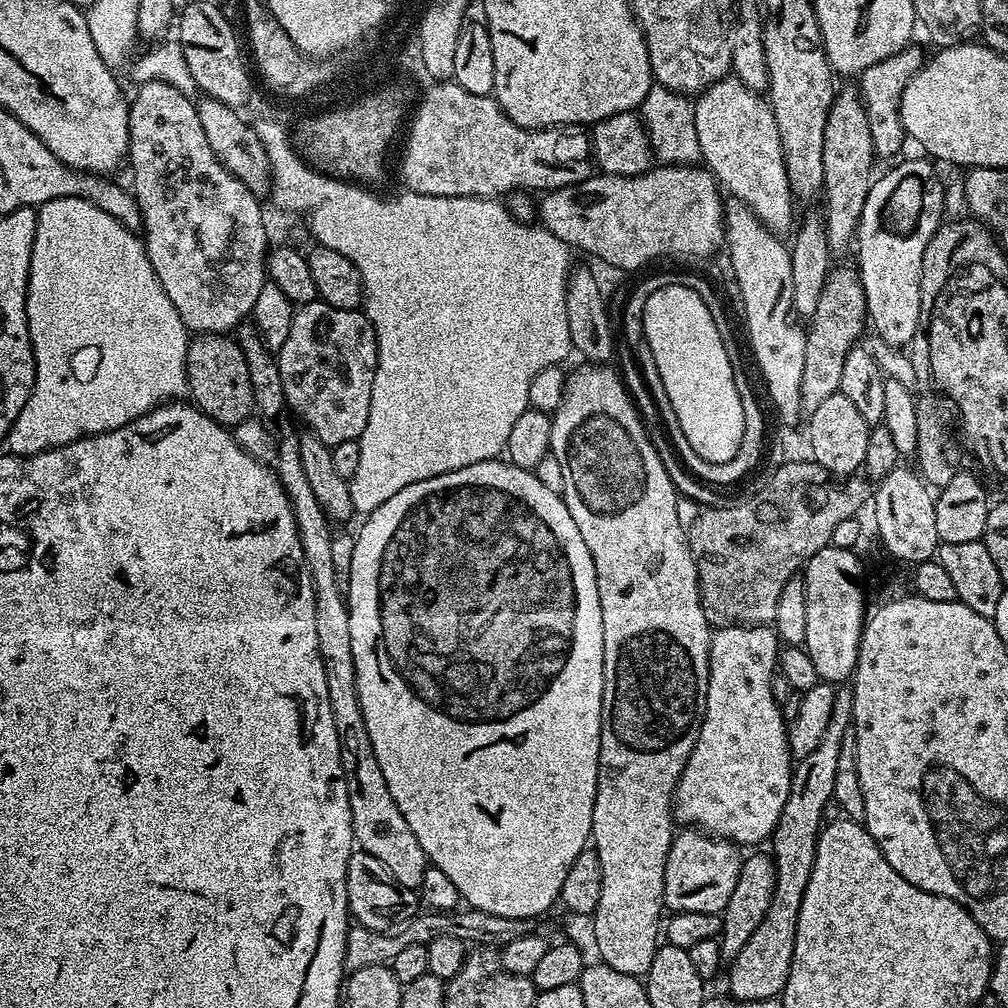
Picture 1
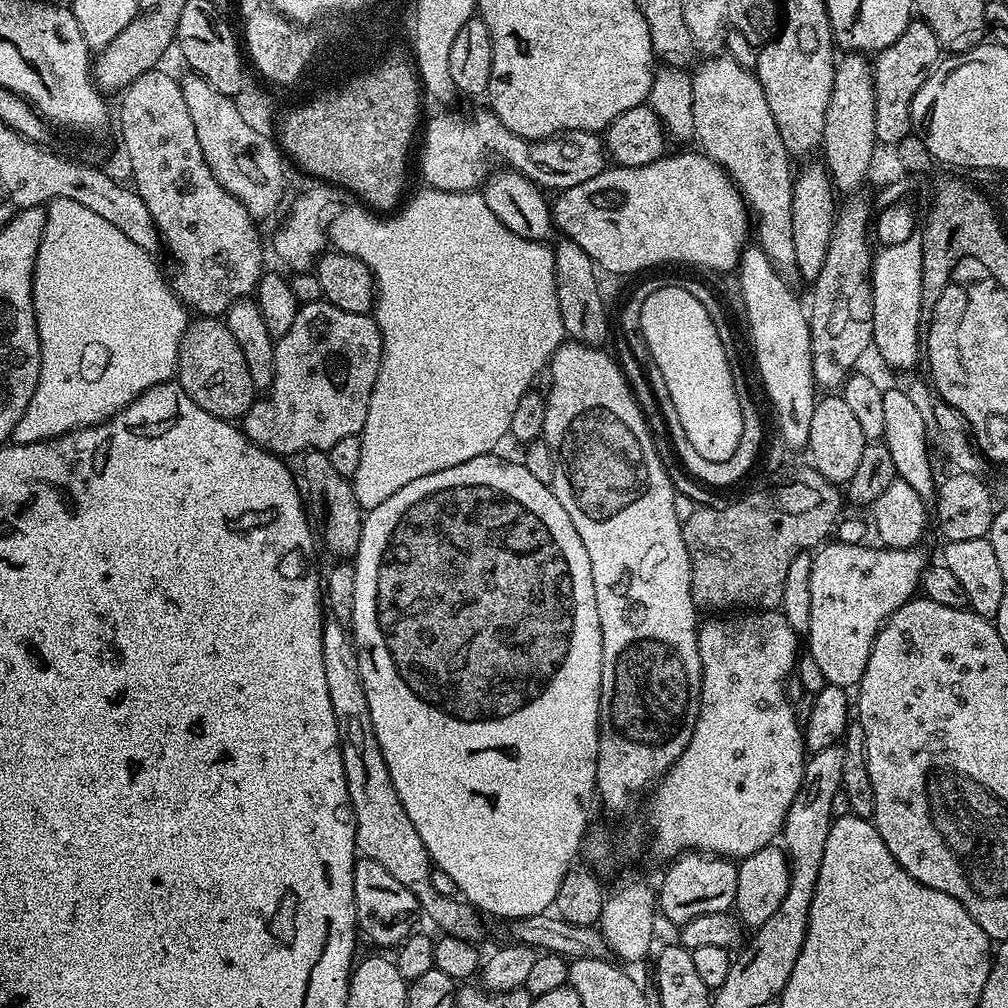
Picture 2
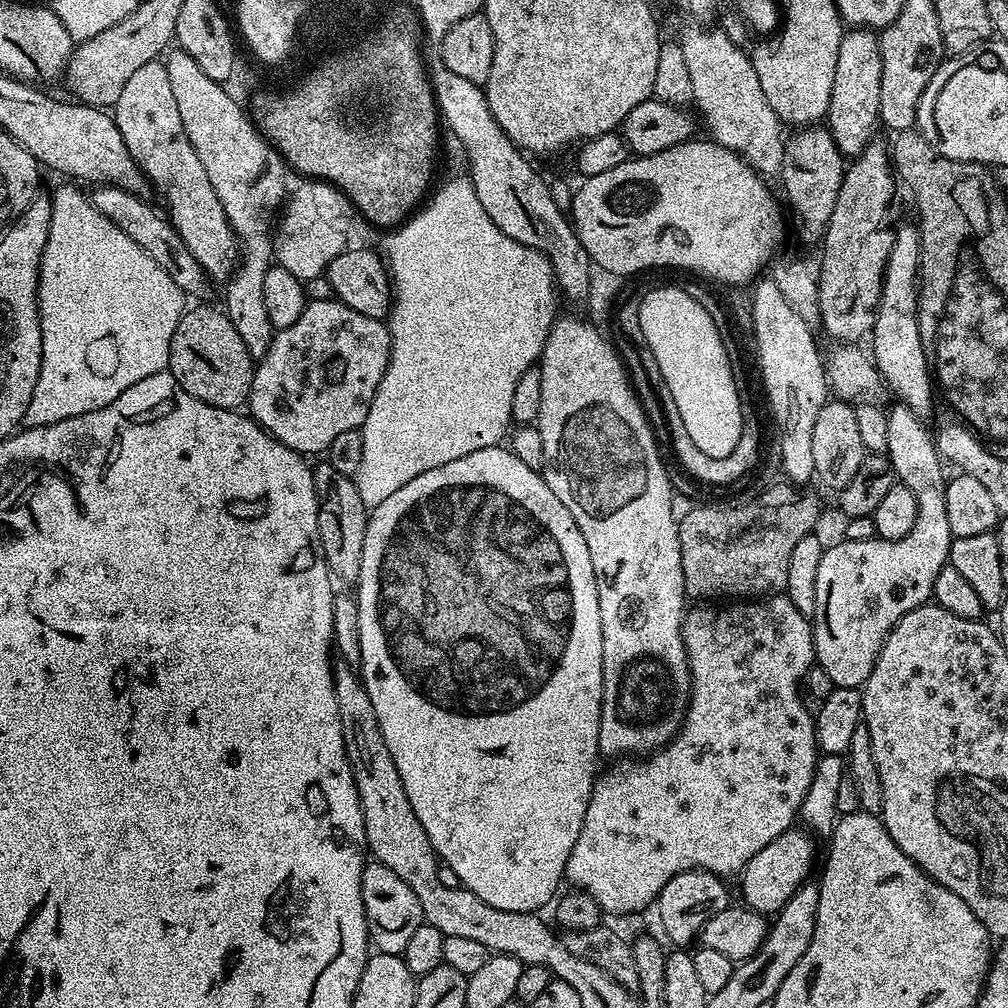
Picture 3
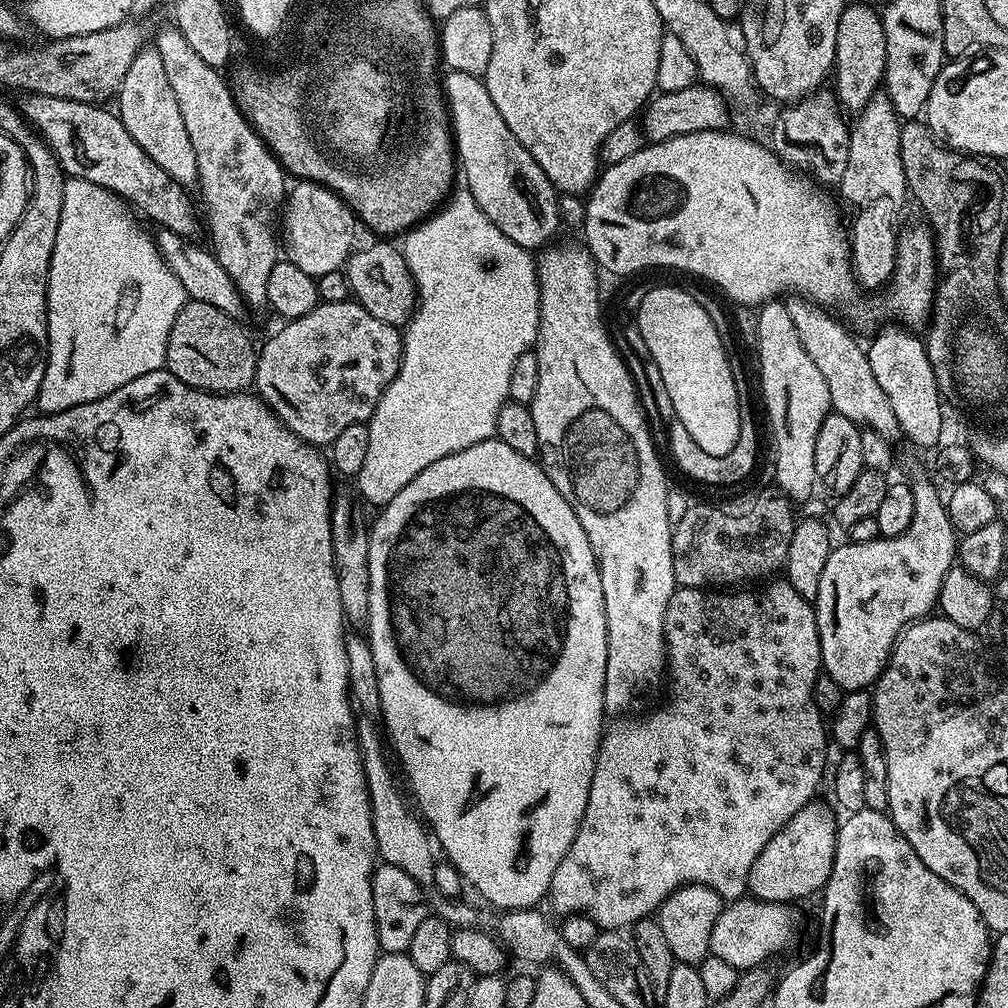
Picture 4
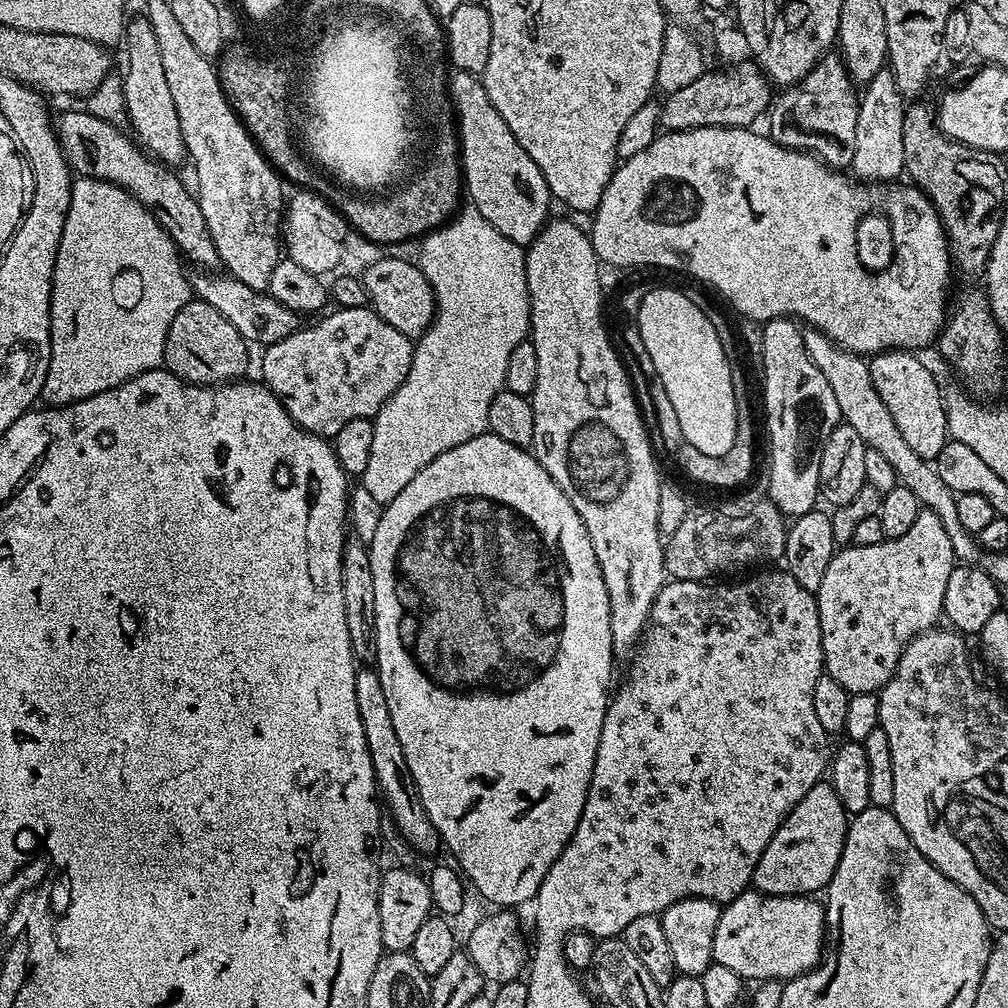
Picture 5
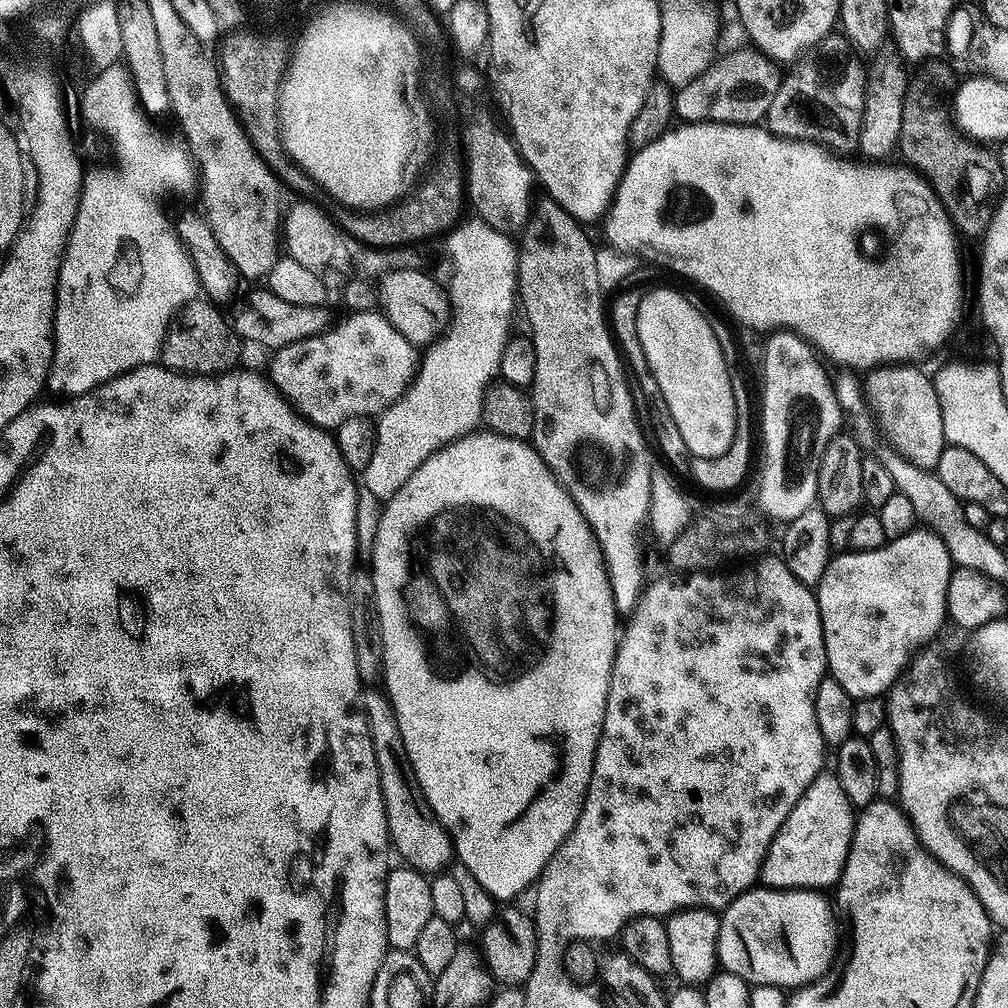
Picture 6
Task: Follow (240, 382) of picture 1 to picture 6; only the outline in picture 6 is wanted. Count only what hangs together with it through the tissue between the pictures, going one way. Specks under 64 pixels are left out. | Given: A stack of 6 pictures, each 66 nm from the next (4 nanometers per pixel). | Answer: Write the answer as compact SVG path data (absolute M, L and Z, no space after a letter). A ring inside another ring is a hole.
M197 298L185 304L168 324L164 341L160 347L159 363L176 372L211 376L219 374L229 367L232 360L232 340L234 332L224 321L224 316L217 305L204 298Z

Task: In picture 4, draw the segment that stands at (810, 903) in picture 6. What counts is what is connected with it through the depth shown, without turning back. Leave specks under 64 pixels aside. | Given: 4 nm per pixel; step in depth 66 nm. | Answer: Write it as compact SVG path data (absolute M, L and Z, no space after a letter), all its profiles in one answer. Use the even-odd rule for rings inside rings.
M755 898L733 900L714 922L710 938L711 955L730 962L738 970L759 968L769 963L771 956L776 956L796 936L796 920L792 917L793 909L786 904L775 904Z

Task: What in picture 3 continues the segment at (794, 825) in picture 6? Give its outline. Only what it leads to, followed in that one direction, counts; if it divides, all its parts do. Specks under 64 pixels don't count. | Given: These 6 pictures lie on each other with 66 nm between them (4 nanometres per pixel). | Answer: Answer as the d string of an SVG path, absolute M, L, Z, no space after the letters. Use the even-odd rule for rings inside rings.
M789 830L783 832L770 846L762 846L750 862L746 862L743 872L739 873L740 892L744 895L743 903L752 911L761 914L775 914L786 902L790 902L792 895L797 892L809 879L812 863L816 860L816 844L807 831Z

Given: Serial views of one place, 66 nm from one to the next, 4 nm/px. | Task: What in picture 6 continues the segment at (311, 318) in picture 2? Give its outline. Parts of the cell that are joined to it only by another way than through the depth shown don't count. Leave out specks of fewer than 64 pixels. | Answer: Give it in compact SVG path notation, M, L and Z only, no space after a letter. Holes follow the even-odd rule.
M383 311L353 312L345 317L341 324L333 323L327 332L319 332L317 336L275 349L273 356L276 357L272 360L270 371L272 385L288 399L289 404L312 424L325 430L334 430L346 422L346 418L379 417L380 413L404 396L418 371L417 345L402 338Z

